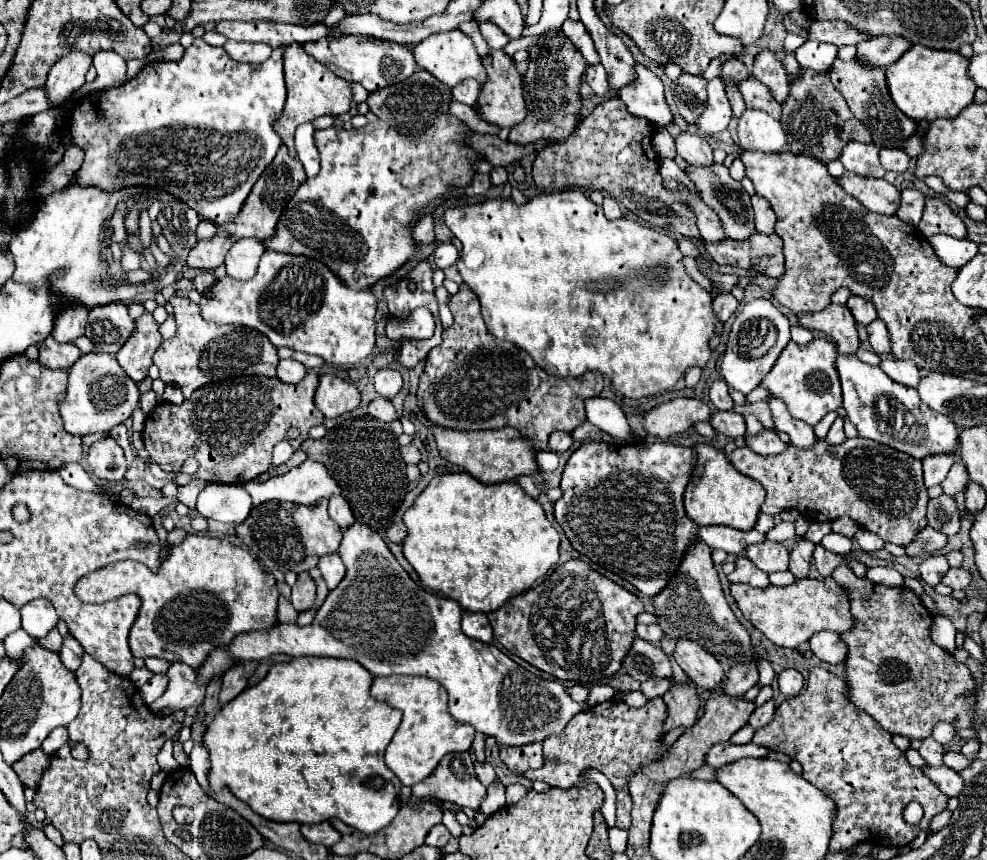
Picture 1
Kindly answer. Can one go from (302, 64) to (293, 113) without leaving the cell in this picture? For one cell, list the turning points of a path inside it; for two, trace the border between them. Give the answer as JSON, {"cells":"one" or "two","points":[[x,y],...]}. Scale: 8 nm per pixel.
{"cells":"one","points":[[310,78]]}

